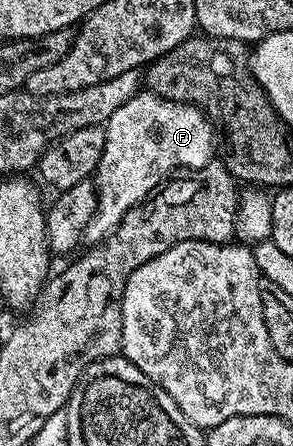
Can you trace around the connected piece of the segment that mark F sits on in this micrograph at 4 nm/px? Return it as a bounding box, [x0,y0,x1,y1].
[83,89,213,245]

